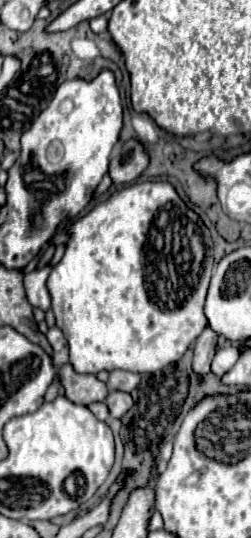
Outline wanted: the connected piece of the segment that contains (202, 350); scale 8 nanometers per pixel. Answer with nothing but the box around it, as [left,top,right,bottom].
[194,330,218,376]

